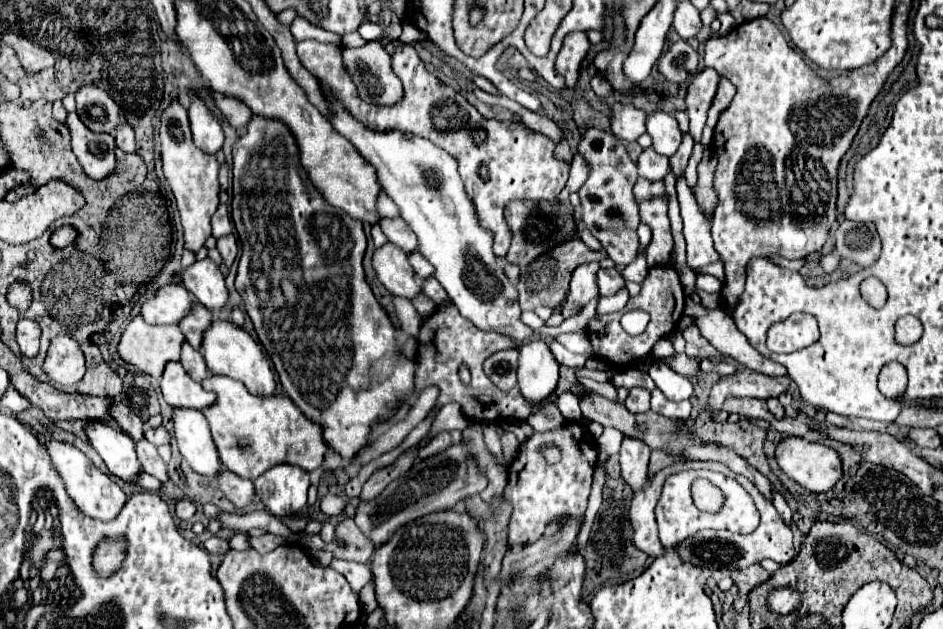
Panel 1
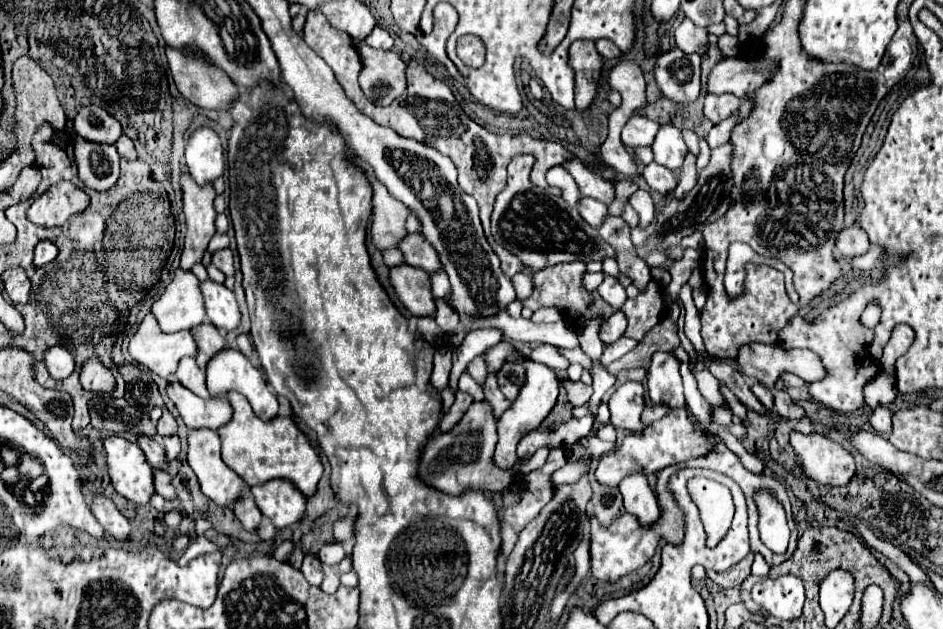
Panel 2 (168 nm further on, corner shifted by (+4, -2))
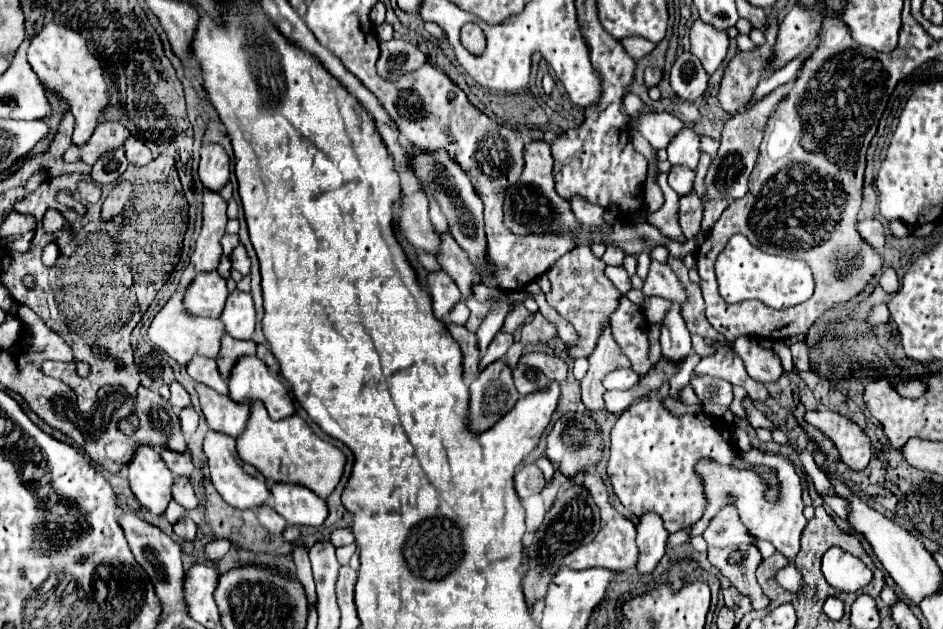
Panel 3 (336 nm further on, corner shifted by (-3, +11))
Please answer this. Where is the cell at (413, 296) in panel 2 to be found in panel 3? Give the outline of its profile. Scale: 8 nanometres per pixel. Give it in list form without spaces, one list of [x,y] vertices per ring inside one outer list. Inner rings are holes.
[[[429,272],[427,274],[427,292],[431,294],[433,302],[433,314],[435,318],[443,320],[447,312],[461,300],[459,288],[453,284],[453,280],[445,272]]]

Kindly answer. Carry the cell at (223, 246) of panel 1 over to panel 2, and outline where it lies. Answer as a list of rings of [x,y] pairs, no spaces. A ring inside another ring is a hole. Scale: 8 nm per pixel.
[[[222,249],[218,253],[212,255],[212,263],[226,275],[234,275],[234,257],[232,257],[232,251],[230,249]]]

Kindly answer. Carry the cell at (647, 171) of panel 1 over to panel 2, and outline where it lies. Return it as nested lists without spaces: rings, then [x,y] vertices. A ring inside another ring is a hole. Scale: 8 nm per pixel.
[[[650,163],[644,167],[642,171],[642,177],[646,179],[646,183],[650,185],[650,189],[658,191],[660,195],[668,195],[674,187],[676,187],[676,175],[674,171],[666,169],[666,167],[660,167],[658,163]]]

